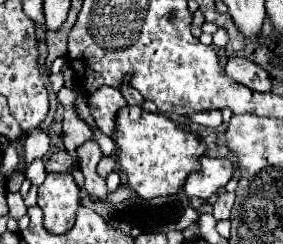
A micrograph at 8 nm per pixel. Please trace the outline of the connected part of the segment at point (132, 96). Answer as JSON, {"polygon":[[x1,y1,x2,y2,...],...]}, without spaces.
{"polygon":[[124,76,124,84,120,84,120,92,122,92,122,96,126,98,126,102,128,102,130,106,144,102,144,98,140,96,140,92,136,92,136,90,130,86,130,76]]}

